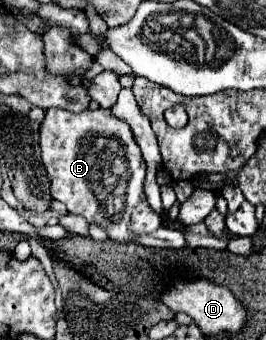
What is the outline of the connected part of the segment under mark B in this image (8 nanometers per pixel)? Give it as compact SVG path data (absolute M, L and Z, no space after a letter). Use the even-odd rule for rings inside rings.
M49 109L39 131L41 159L51 179L53 199L65 203L67 211L81 215L89 225L99 225L109 233L109 239L115 243L131 243L133 235L155 233L163 227L163 217L157 215L143 193L143 183L147 175L147 165L141 155L139 145L133 139L131 129L115 119L107 109L85 109L83 113L69 113L63 109Z

